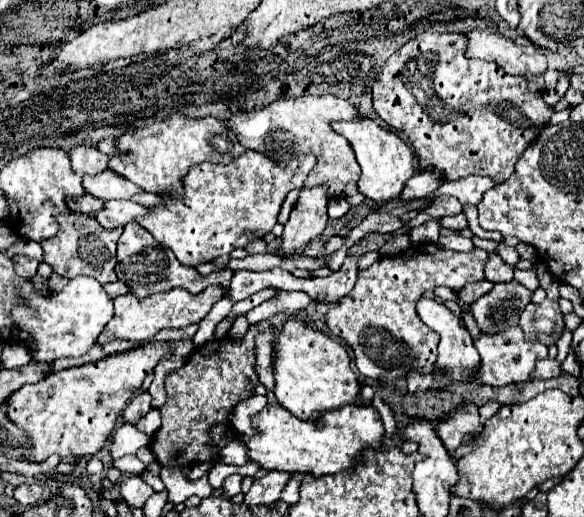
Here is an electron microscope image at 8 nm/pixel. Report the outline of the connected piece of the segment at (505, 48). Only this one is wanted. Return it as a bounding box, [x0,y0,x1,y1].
[464,29,546,75]

